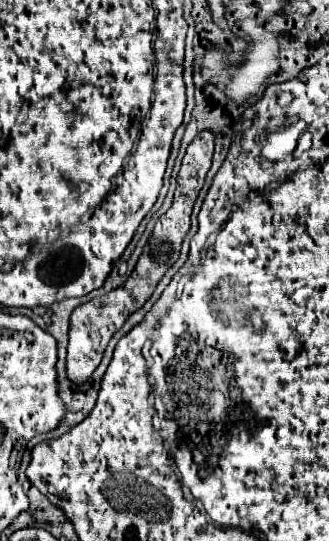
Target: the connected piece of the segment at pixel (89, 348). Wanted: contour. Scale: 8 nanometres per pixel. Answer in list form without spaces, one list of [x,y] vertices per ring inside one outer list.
[[[201,131],[187,147],[187,153],[183,157],[179,175],[177,175],[177,189],[175,189],[175,197],[173,197],[173,205],[167,209],[165,215],[161,215],[155,223],[153,229],[153,239],[149,239],[147,249],[143,251],[143,255],[139,257],[133,273],[129,275],[127,283],[113,289],[111,293],[91,299],[83,305],[79,305],[73,315],[71,315],[71,331],[69,331],[69,349],[67,349],[67,375],[71,381],[75,381],[77,385],[87,381],[91,377],[91,373],[99,367],[101,359],[103,359],[103,351],[109,343],[109,339],[113,337],[115,331],[119,331],[127,317],[131,313],[135,313],[137,309],[141,309],[145,305],[145,301],[153,295],[157,283],[161,281],[161,277],[167,273],[167,269],[177,261],[179,251],[181,251],[181,243],[185,239],[185,235],[189,233],[189,217],[195,205],[195,199],[203,187],[205,175],[211,167],[211,157],[213,157],[213,133],[211,131]]]

